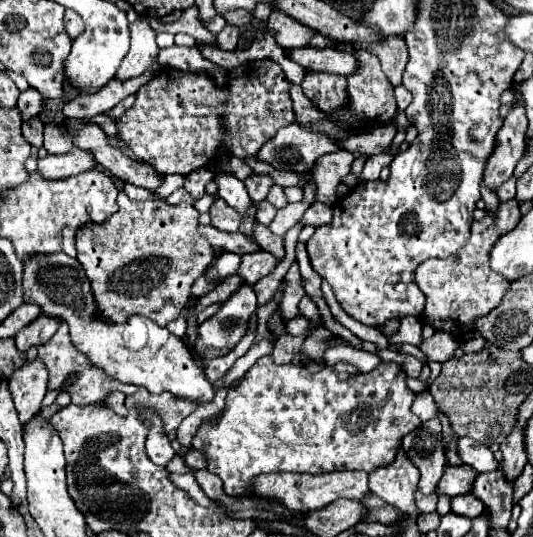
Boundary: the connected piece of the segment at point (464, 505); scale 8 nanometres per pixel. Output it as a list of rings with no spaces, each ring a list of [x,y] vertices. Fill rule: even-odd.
[[[462,494],[462,496],[454,496],[452,498],[452,512],[466,516],[466,518],[476,518],[480,516],[484,510],[484,504],[472,496],[472,494]]]

